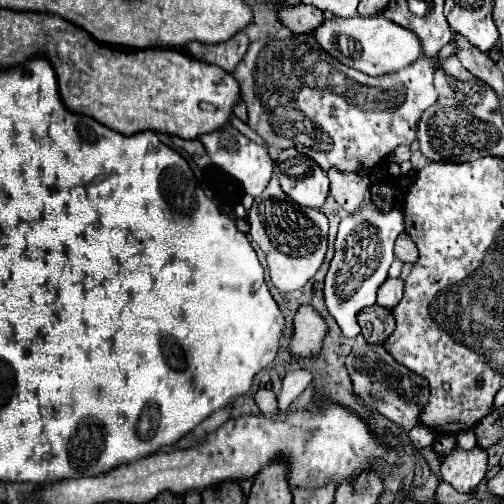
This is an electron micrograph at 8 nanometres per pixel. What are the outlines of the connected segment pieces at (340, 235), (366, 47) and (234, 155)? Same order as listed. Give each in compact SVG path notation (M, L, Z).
M371 208L355 212L341 220L335 242L335 256L325 276L325 304L345 336L349 338L359 336L361 328L355 316L359 310L375 304L375 292L385 282L387 270L395 260L393 242L401 232L403 232L401 210L391 210L383 214Z
M371 16L371 18L333 18L325 20L315 32L317 42L337 60L355 68L369 76L385 76L399 72L401 68L413 64L421 54L423 46L415 32L387 20L385 16Z
M231 124L223 126L217 132L201 136L201 142L203 142L205 150L209 152L209 158L213 160L213 164L219 166L229 176L237 178L243 184L247 194L257 198L267 188L267 184L269 184L269 180L273 176L273 160L267 154L267 146L259 146L259 144L251 142L249 138L239 134L239 130L235 130Z

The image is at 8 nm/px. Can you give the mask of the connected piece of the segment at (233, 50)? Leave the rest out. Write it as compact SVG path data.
M239 32L231 40L221 42L221 44L193 42L187 46L187 52L193 58L199 58L199 60L215 64L227 72L233 72L243 62L247 48L249 48L249 38L245 32Z

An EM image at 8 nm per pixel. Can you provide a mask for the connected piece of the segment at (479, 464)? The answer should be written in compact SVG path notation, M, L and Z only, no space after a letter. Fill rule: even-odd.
M479 446L471 450L455 450L441 462L441 480L457 492L471 492L485 478L487 452Z

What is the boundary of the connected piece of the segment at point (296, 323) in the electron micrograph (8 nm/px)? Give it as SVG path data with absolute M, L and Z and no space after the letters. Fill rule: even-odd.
M301 304L293 318L293 334L289 340L289 352L295 358L317 358L323 348L323 340L329 326L319 310L311 304Z

